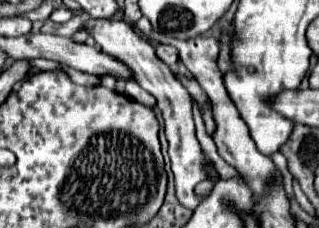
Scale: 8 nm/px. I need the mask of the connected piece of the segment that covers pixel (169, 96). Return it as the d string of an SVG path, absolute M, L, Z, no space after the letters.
M90 20L86 24L86 30L90 32L90 36L98 42L98 46L102 48L104 54L116 58L118 62L122 62L132 78L156 98L156 106L162 112L164 124L166 124L166 138L170 144L170 162L172 162L172 172L174 172L174 186L176 186L176 198L178 202L188 208L188 210L196 210L196 206L202 202L200 196L196 196L196 186L204 180L210 180L208 172L206 172L206 156L202 154L202 148L196 140L196 132L194 132L194 120L192 120L192 98L188 94L188 90L180 84L180 80L170 72L170 68L156 56L152 44L140 34L136 32L130 24L126 22L110 22L110 20Z

